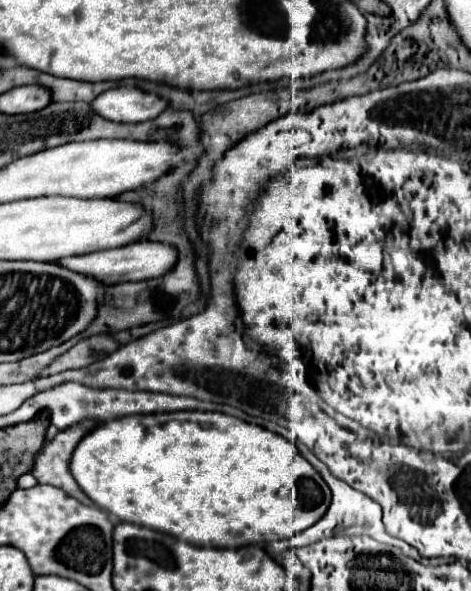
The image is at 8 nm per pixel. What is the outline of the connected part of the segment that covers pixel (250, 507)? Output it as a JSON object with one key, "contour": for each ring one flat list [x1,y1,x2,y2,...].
{"contour":[[180,411,180,413,154,413,154,415,130,415,120,417,108,423,98,425,92,433,88,433,74,449,70,471,80,485,80,489,102,509,116,515,120,521,144,525,156,531,164,531,168,535,174,535,182,541,188,541,192,545,202,547,242,547,258,541,276,541,276,539,290,539,296,533,312,527,316,521,322,519,330,505,330,489,324,483,324,479,318,475,318,471,300,455,298,447,290,443,286,437,272,433,268,429,262,429,260,425,246,423,238,417,226,415,226,413,210,413,210,411]]}

